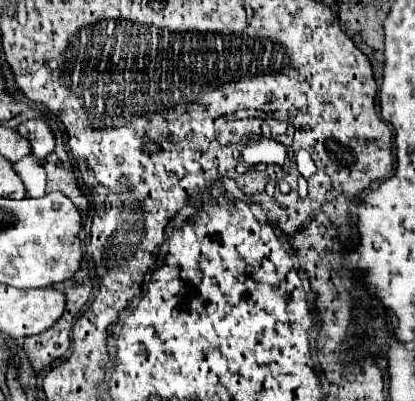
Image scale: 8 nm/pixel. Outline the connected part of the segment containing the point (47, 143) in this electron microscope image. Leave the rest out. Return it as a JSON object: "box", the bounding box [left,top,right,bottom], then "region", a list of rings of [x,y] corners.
{"box":[17,119,55,159],"region":[[[31,119],[31,121],[25,121],[17,127],[17,131],[27,137],[31,141],[31,147],[33,147],[33,155],[37,159],[49,155],[55,147],[55,135],[53,131],[49,129],[49,125],[41,119]]]}

